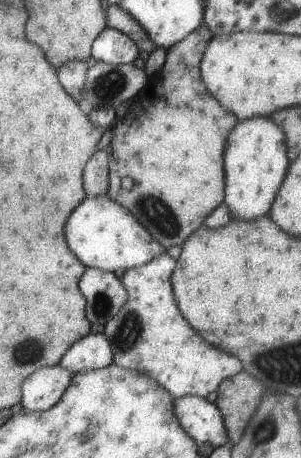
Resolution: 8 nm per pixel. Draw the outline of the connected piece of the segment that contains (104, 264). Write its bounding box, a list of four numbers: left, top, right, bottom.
[64,193,165,271]

